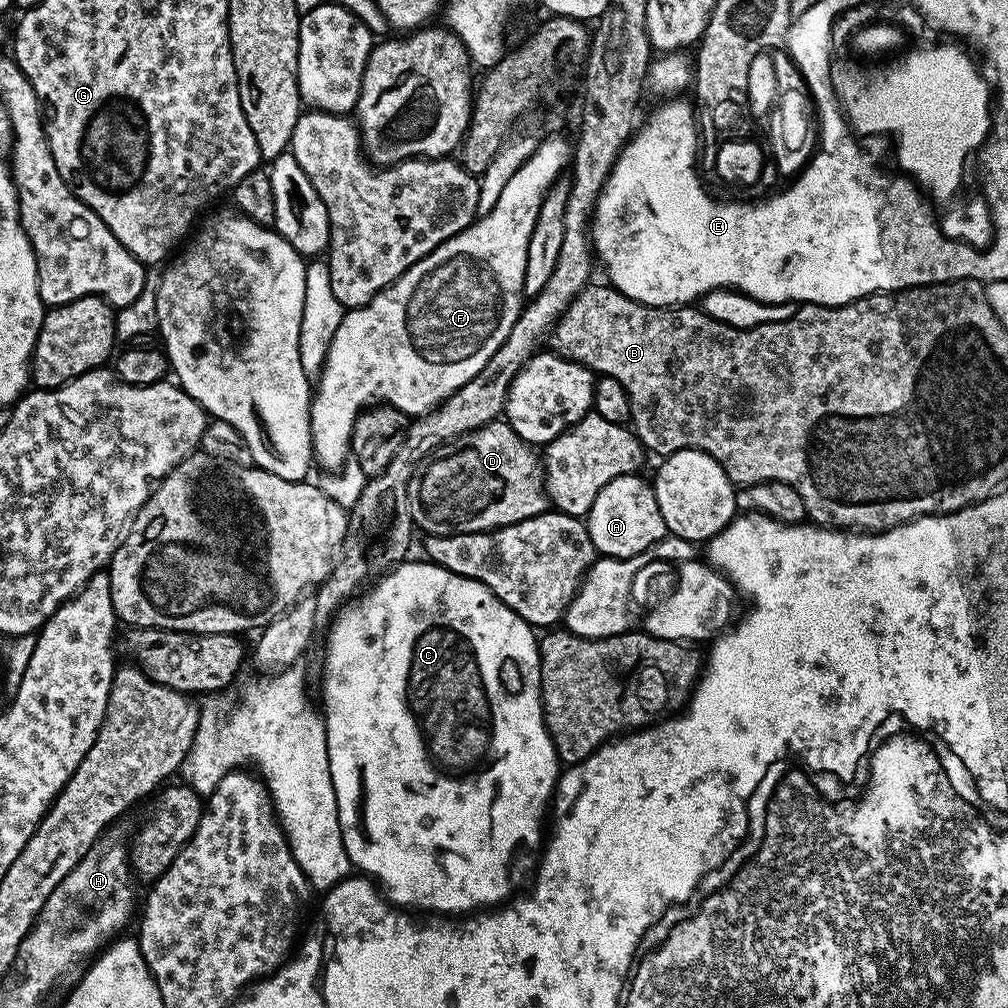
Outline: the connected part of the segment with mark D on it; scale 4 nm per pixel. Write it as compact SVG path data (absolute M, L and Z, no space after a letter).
M503 419L492 420L478 430L447 440L423 461L422 468L425 472L421 471L408 484L408 505L413 525L430 536L492 532L526 518L541 516L550 508L548 493L544 490L544 466L537 449L518 438L516 431Z

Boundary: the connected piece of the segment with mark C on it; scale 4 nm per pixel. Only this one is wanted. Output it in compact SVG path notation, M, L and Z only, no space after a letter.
M412 558L405 563L396 565L395 568L385 572L371 585L372 592L365 591L363 594L357 595L355 599L345 604L336 613L327 629L327 631L329 630L328 641L324 644L324 708L322 707L322 715L326 730L326 742L328 743L328 757L330 758L330 778L334 782L334 798L338 802L338 822L342 830L344 849L350 858L353 869L375 881L389 905L401 910L421 908L424 911L421 913L424 914L443 914L448 918L460 918L465 914L472 914L477 910L491 910L511 901L523 889L520 887L524 883L527 885L533 879L542 855L540 827L543 824L545 827L546 813L549 811L550 801L556 791L556 782L560 779L562 765L560 759L556 757L556 747L550 738L548 727L544 725L544 704L540 701L540 646L533 625L528 624L517 612L512 612L510 606L502 603L482 582L478 582L474 578L462 578L442 566L425 562L423 559L420 560Z

